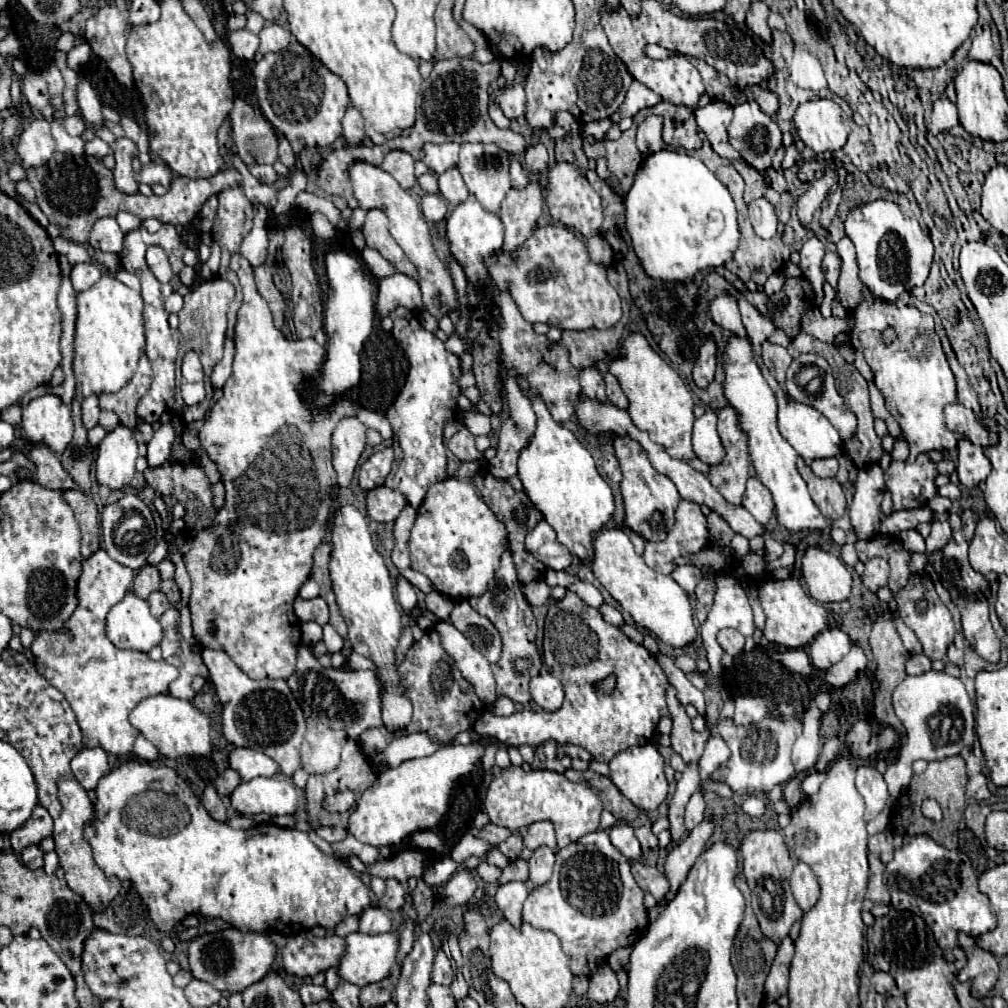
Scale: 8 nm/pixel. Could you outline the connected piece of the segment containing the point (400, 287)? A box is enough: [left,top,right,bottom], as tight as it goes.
[377,273,423,315]

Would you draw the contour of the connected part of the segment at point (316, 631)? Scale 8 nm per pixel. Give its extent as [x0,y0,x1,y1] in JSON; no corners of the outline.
[301,623,323,647]

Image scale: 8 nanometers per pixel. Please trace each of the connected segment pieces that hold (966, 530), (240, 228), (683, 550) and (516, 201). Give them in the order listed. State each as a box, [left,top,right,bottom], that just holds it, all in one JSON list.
[[941,511,1001,663],[211,189,254,287],[643,501,707,575],[501,183,543,253]]

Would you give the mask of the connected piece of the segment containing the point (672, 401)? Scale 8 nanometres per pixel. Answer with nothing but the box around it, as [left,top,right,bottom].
[609,333,695,463]

